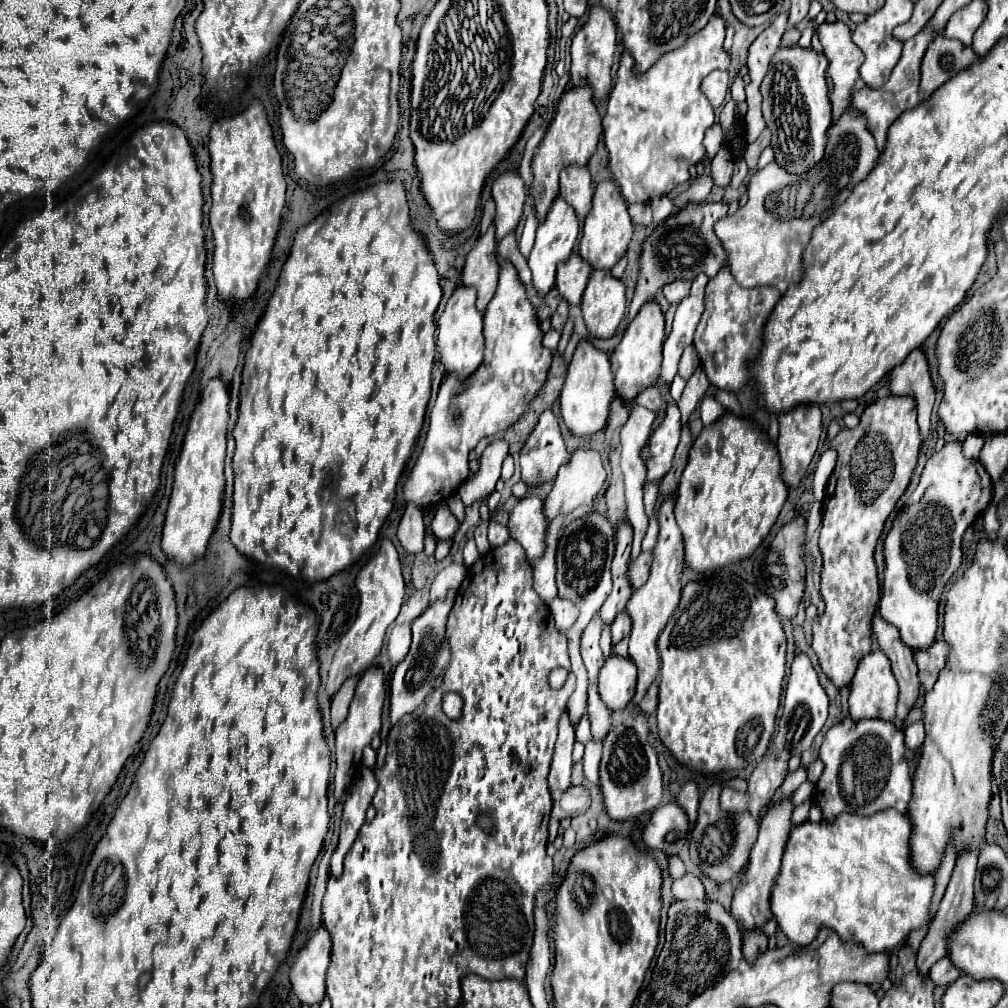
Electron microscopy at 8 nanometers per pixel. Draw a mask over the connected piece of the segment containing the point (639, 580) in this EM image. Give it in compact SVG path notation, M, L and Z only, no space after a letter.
M644 551L636 561L630 563L630 571L628 571L628 577L630 577L630 583L634 589L642 587L646 581L648 581L648 571L650 571L650 561L652 561L652 551Z

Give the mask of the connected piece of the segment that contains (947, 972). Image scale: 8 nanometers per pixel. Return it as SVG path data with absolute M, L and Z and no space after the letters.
M942 957L940 961L934 963L934 967L930 969L930 979L936 985L952 985L960 975L960 969L950 961L950 957Z

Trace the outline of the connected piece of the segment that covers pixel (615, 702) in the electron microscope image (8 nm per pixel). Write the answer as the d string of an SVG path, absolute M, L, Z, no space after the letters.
M610 655L600 671L600 681L598 681L598 691L602 701L612 709L624 709L632 695L634 695L634 685L636 685L636 665L630 661L630 657L622 655Z

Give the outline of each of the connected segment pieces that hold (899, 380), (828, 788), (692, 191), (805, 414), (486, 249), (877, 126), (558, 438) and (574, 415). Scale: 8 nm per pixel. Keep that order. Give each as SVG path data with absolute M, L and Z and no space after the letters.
M914 349L902 365L890 373L890 391L906 393L916 399L918 405L918 425L922 439L930 435L930 415L936 401L936 391L928 373L928 361L920 349Z
M848 715L830 727L818 755L824 763L824 773L814 787L814 799L824 819L828 821L828 813L844 811L858 815L874 815L888 807L906 811L912 799L912 775L904 751L904 733L892 721L854 721Z
M706 173L706 175L698 175L690 187L682 193L678 193L672 201L674 201L674 213L678 213L680 209L684 209L688 203L704 203L710 189L714 187L714 181L712 181L712 175Z
M800 405L788 413L778 415L780 421L780 435L776 441L780 461L782 461L782 479L790 489L796 489L816 453L818 439L822 433L822 421L820 421L820 407L818 405Z
M494 225L476 241L474 249L466 257L466 265L462 269L462 283L466 287L474 287L478 291L476 307L480 313L486 311L486 305L496 293L498 287L498 257L496 257L496 235Z
M922 29L918 35L914 35L910 41L904 43L904 51L902 51L902 57L900 61L896 63L888 83L880 89L870 89L870 87L864 87L862 91L856 91L852 95L852 101L850 105L864 111L866 113L866 119L868 119L868 131L874 135L876 139L876 145L878 149L882 151L884 145L886 145L886 135L888 135L888 129L890 125L906 111L906 109L912 109L920 103L920 91L918 91L918 85L920 85L920 61L924 57L924 51L928 47L928 43L934 39L934 33L930 29Z
M546 409L520 451L522 481L528 487L542 487L556 477L558 467L566 465L566 461L570 461L570 453L564 445L558 419L552 409Z
M580 341L576 347L576 353L570 361L568 375L564 381L564 389L560 393L560 411L566 427L576 437L592 437L594 433L602 431L608 423L610 415L610 403L616 397L614 389L614 375L610 369L610 359L604 351L596 349L588 341Z

